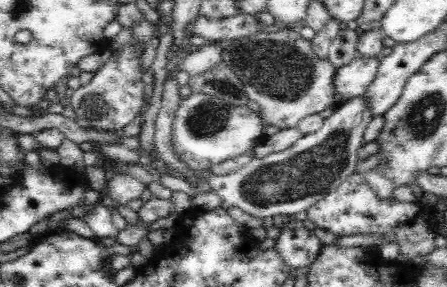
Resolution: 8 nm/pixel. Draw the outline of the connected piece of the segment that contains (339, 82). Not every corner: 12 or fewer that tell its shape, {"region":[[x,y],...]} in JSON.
{"region":[[356,56],[334,74],[337,106],[363,96],[377,56]]}

